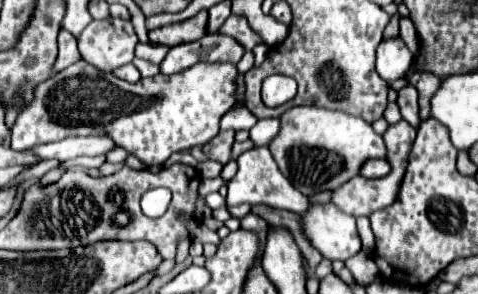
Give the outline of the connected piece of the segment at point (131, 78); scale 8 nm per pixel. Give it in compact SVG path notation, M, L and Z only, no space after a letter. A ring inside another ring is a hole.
M125 64L123 68L117 68L117 70L115 70L115 76L123 78L123 80L127 80L127 82L137 82L137 80L141 78L139 70L137 70L133 64Z

